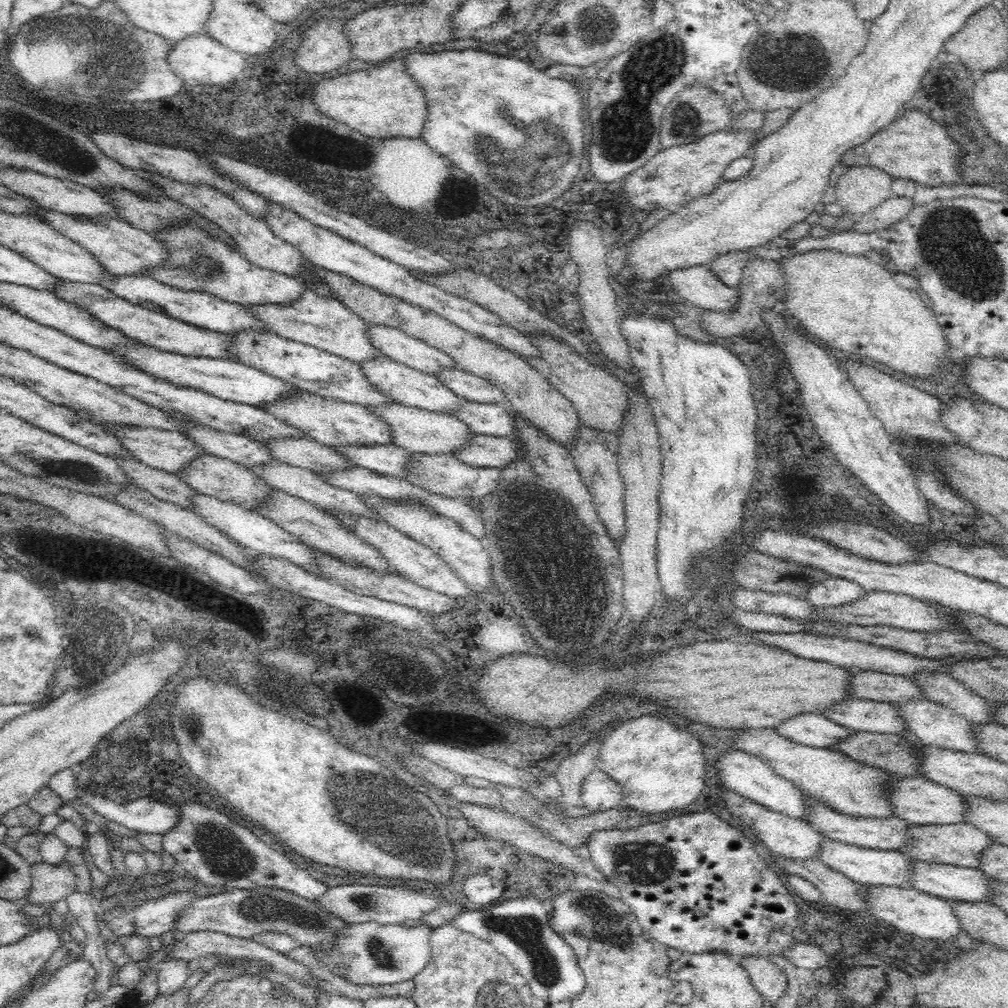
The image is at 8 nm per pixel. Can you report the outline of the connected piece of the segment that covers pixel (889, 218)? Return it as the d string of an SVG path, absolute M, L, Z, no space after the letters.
M892 196L880 206L856 217L853 230L856 232L874 232L887 229L900 222L914 207L913 198Z

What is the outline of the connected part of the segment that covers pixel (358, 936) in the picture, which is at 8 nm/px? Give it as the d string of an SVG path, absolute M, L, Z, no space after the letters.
M363 922L348 925L338 936L335 938L337 947L331 950L329 955L324 955L320 952L320 947L317 948L320 960L336 974L342 974L342 967L338 964L345 966L345 976L351 978L353 984L396 984L396 982L404 982L404 980L413 979L421 970L424 970L431 961L431 946L429 943L430 932L432 927L429 926L416 926L404 927L401 924L387 924L383 925L378 922Z

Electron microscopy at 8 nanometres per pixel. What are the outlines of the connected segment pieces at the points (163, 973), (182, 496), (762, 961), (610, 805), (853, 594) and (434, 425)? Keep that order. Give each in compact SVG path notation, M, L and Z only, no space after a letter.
M168 956L158 962L157 970L157 987L160 994L168 994L180 990L186 979L190 976L188 965L190 960L173 958Z
M134 457L116 459L124 474L131 482L141 489L147 490L160 500L176 506L192 509L195 507L193 498L198 494L179 474L170 474L163 470L142 464Z
M760 955L736 959L748 971L752 984L767 1003L775 1004L776 1000L785 995L788 977L774 962Z
M598 770L590 772L590 776L582 785L582 805L592 813L600 813L624 805L626 791L608 774Z
M832 577L813 584L802 596L812 606L829 609L835 606L849 605L867 594L857 582Z
M400 403L378 405L369 409L384 423L388 424L390 431L392 431L393 444L401 446L411 453L455 456L456 451L470 446L472 439L476 436L470 431L468 425L446 413L436 414L427 410L404 406Z

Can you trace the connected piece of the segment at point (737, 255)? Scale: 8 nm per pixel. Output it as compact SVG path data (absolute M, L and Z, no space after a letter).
M752 249L722 254L709 268L724 282L724 285L738 288L746 264L754 258L756 256Z

